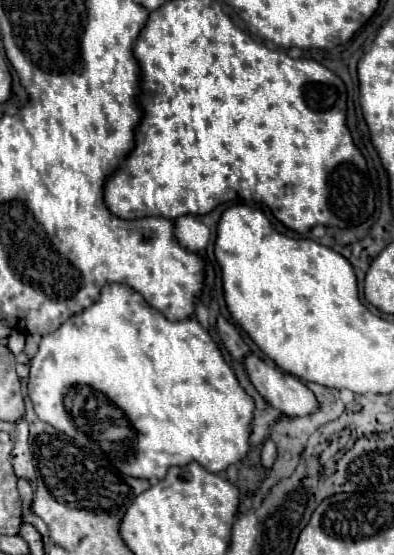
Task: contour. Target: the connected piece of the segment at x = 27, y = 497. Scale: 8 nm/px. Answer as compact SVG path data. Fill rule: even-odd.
M19 480L19 492L21 492L21 502L23 502L23 518L31 520L41 534L45 534L45 526L41 524L41 520L31 512L31 502L33 502L33 486L29 480Z

